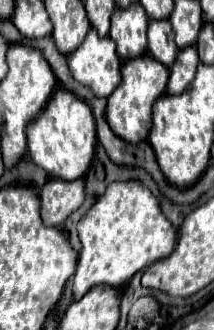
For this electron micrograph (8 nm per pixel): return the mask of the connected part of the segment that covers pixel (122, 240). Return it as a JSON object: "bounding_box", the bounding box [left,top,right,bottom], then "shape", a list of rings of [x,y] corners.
{"bounding_box":[73,180,177,300],"shape":[[[137,180],[113,182],[111,186],[107,186],[103,198],[99,198],[99,202],[95,202],[95,206],[79,220],[77,232],[79,232],[79,240],[81,240],[83,248],[79,252],[77,272],[73,276],[73,296],[75,296],[75,300],[83,298],[93,286],[99,286],[99,284],[111,286],[111,288],[123,286],[125,282],[131,280],[131,276],[135,272],[147,268],[155,260],[169,256],[175,250],[175,244],[177,244],[177,232],[171,226],[171,222],[163,216],[157,198],[151,194],[151,190],[147,186],[143,186]]]}

